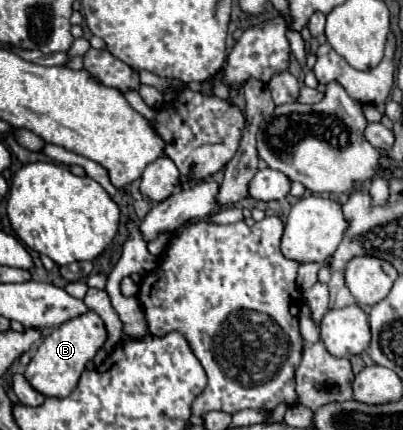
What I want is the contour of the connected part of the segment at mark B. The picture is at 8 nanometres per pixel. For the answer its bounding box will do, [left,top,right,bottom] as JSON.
[25,311,107,397]

